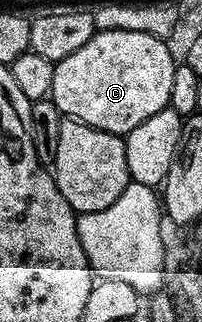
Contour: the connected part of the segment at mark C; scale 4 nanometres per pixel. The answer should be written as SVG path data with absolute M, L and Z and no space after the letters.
M100 29L85 47L55 62L49 99L64 118L126 135L137 123L145 123L149 115L168 108L176 66L164 38L141 31Z

